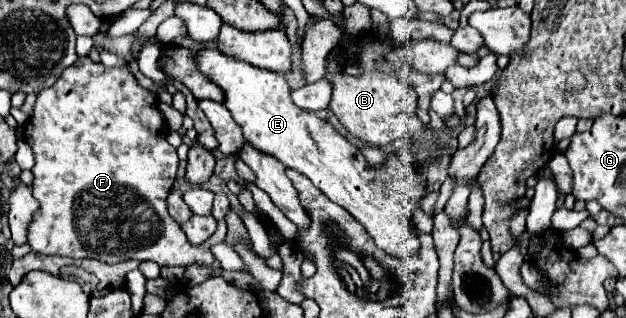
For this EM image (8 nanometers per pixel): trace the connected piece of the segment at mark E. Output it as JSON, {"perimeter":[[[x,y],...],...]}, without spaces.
{"perimeter":[[[210,47],[192,49],[192,55],[194,55],[194,63],[196,63],[198,71],[224,91],[224,105],[232,113],[234,121],[242,127],[244,139],[248,143],[252,143],[256,149],[276,157],[286,167],[306,175],[326,197],[330,197],[330,201],[342,205],[352,217],[356,217],[356,221],[360,221],[366,227],[366,231],[372,235],[376,245],[380,249],[384,249],[388,255],[410,259],[418,253],[418,239],[412,231],[410,215],[412,215],[414,205],[418,205],[418,199],[422,197],[424,187],[420,183],[420,175],[414,171],[414,157],[410,153],[408,153],[408,161],[404,161],[404,157],[398,151],[398,153],[386,155],[384,167],[368,169],[362,153],[354,145],[350,145],[344,137],[340,137],[330,123],[326,123],[320,117],[316,117],[314,113],[304,111],[294,105],[294,101],[290,97],[290,85],[282,73],[254,67],[238,57],[226,55],[218,49],[210,49]]]}

